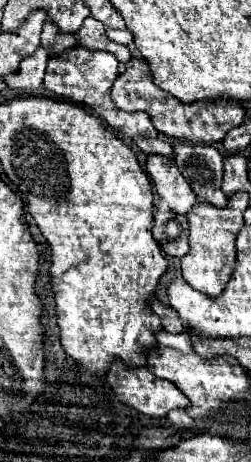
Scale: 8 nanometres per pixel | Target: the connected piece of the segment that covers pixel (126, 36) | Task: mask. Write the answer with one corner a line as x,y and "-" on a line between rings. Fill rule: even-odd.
106,29
106,37
110,41
116,41
116,43
122,43
122,45
128,45
132,41
132,33
128,29
122,29
122,31
114,31
114,29

